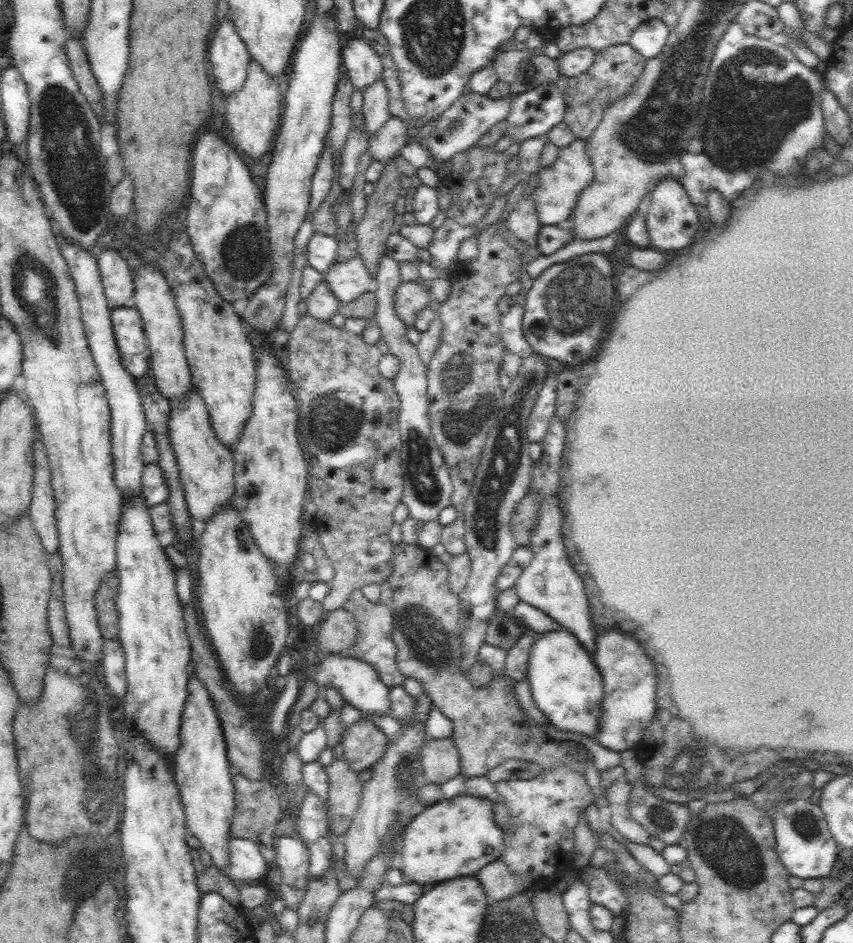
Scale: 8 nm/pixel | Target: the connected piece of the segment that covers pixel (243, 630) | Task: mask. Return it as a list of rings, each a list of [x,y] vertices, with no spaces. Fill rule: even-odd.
[[[231,502],[225,506],[222,510],[219,510],[216,514],[213,514],[206,523],[199,525],[199,534],[198,540],[196,540],[196,544],[198,545],[197,549],[199,552],[198,558],[198,582],[200,582],[200,586],[196,588],[198,592],[197,595],[199,597],[199,609],[201,610],[201,616],[204,618],[206,630],[208,632],[209,642],[213,646],[213,650],[220,662],[220,667],[222,671],[225,673],[225,676],[228,678],[228,682],[234,686],[234,690],[243,695],[252,695],[256,694],[261,688],[266,686],[266,678],[270,674],[270,671],[274,666],[279,662],[279,658],[288,651],[285,647],[285,642],[288,637],[288,630],[293,623],[292,620],[286,615],[287,608],[284,607],[284,602],[281,598],[281,593],[279,590],[279,578],[280,572],[277,571],[276,565],[270,561],[270,559],[266,558],[262,551],[258,549],[256,543],[254,543],[254,537],[252,537],[252,533],[250,533],[250,529],[248,529],[248,524],[242,523],[242,519],[240,519],[240,513],[231,505]]]

